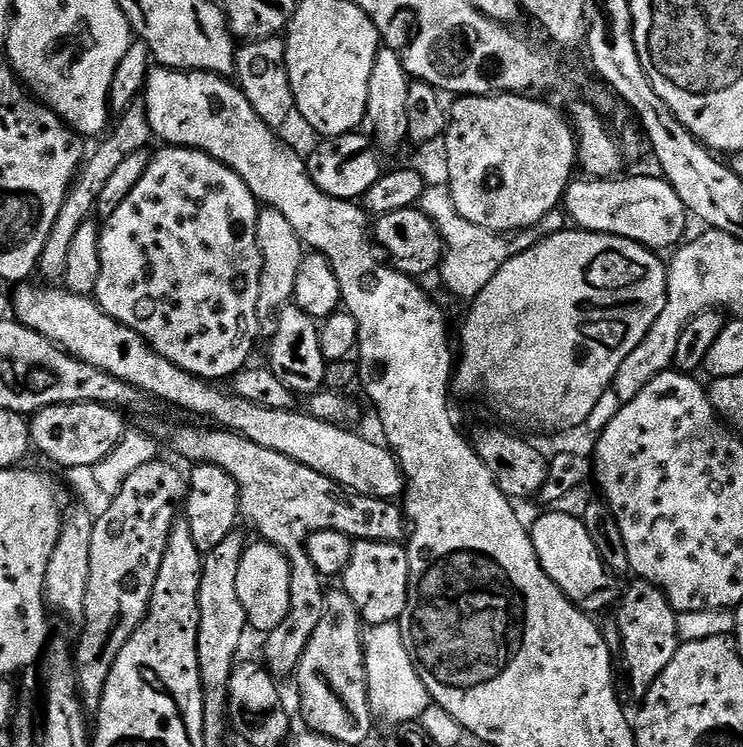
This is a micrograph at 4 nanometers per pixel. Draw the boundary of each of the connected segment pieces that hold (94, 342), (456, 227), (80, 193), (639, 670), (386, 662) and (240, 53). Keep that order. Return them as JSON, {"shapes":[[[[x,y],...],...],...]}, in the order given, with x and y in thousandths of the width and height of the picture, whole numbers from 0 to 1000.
{"shapes":[[[[43,378],[28,379],[23,384],[27,387],[15,392],[15,416],[28,434],[34,434],[40,442],[82,462],[86,470],[93,471],[100,479],[105,479],[132,495],[143,495],[143,501],[153,501],[153,506],[168,509],[171,514],[187,519],[201,531],[211,530],[213,534],[222,535],[223,539],[233,541],[237,546],[249,546],[250,550],[260,552],[264,557],[276,557],[280,561],[276,564],[336,586],[336,592],[347,592],[347,597],[358,597],[358,602],[374,602],[374,608],[385,608],[385,613],[396,613],[396,618],[406,618],[406,624],[417,624],[417,629],[428,629],[428,635],[439,635],[439,640],[444,640],[451,648],[458,648],[471,659],[482,660],[483,664],[529,672],[537,671],[542,665],[546,647],[544,631],[538,628],[538,620],[533,617],[533,609],[528,606],[526,600],[515,593],[505,594],[503,590],[483,584],[472,572],[431,564],[409,549],[405,552],[386,546],[369,549],[358,544],[347,544],[342,538],[331,538],[331,533],[319,530],[311,522],[301,526],[296,521],[300,518],[295,513],[258,503],[234,485],[218,479],[218,474],[209,471],[180,440],[148,426],[148,420],[139,418],[124,396],[106,396],[81,383],[59,384],[65,386],[47,386]]],[[[592,244],[583,249],[572,250],[563,274],[567,284],[572,284],[584,297],[584,303],[592,309],[598,321],[598,347],[590,360],[590,369],[598,373],[598,380],[614,396],[620,396],[626,404],[639,402],[649,388],[654,388],[654,378],[681,356],[681,351],[689,343],[703,340],[713,335],[720,327],[727,325],[738,316],[748,311],[760,309],[766,299],[764,285],[750,281],[735,286],[729,297],[724,297],[717,305],[708,305],[703,311],[689,315],[678,315],[672,311],[661,311],[649,303],[638,303],[622,292],[614,280],[614,269],[608,265],[608,257],[602,245]]],[[[184,137],[184,138],[176,139],[174,145],[168,147],[167,151],[163,151],[160,154],[160,158],[157,161],[162,161],[162,162],[159,162],[157,166],[155,162],[155,165],[149,167],[148,175],[144,178],[144,182],[147,181],[145,187],[136,186],[133,189],[133,191],[136,190],[136,193],[132,194],[131,198],[125,201],[125,203],[122,199],[121,207],[117,210],[117,213],[114,213],[108,229],[104,232],[102,238],[97,245],[97,253],[92,256],[92,262],[86,268],[86,274],[83,276],[83,281],[78,281],[78,292],[73,292],[73,308],[67,308],[67,319],[62,319],[62,329],[57,335],[57,340],[54,341],[54,352],[51,355],[52,368],[57,367],[61,369],[62,373],[65,373],[61,376],[75,378],[75,376],[79,376],[82,371],[85,371],[86,363],[89,361],[89,340],[94,335],[94,324],[100,319],[100,313],[105,313],[105,303],[110,303],[110,297],[116,297],[117,295],[120,295],[121,290],[125,288],[125,285],[128,285],[129,272],[132,270],[132,260],[137,260],[137,253],[143,250],[143,244],[156,230],[157,224],[162,221],[162,218],[168,216],[170,212],[175,212],[175,206],[186,206],[187,203],[195,202],[195,199],[201,197],[198,193],[202,190],[206,191],[207,183],[205,181],[205,170],[202,169],[202,158],[199,157],[198,142],[192,137]]],[[[856,774],[845,788],[838,788],[832,803],[834,814],[834,862],[840,866],[840,884],[845,894],[865,913],[883,909],[890,894],[900,889],[918,861],[910,849],[913,823],[904,807],[895,801],[888,787]]],[[[537,834],[499,837],[490,847],[490,874],[495,933],[502,954],[522,969],[549,972],[564,965],[565,957],[576,949],[579,933],[563,897],[557,897],[546,859],[541,859]]],[[[377,48],[357,54],[328,56],[318,66],[315,107],[326,120],[331,137],[342,142],[342,153],[369,174],[386,163],[398,150],[396,120],[390,115],[390,99],[385,94],[385,58]]]]}

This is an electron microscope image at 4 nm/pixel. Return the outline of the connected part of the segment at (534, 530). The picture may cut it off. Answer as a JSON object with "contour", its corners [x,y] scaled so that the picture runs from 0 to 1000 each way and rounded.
{"contour":[[[738,683],[734,691],[723,693],[713,701],[716,730],[724,742],[724,752],[729,763],[758,790],[760,798],[783,818],[803,822],[817,809],[828,810],[832,803],[830,778],[814,760],[805,736],[799,731],[799,720],[789,715],[789,704],[779,689],[769,691],[759,683]]]}

